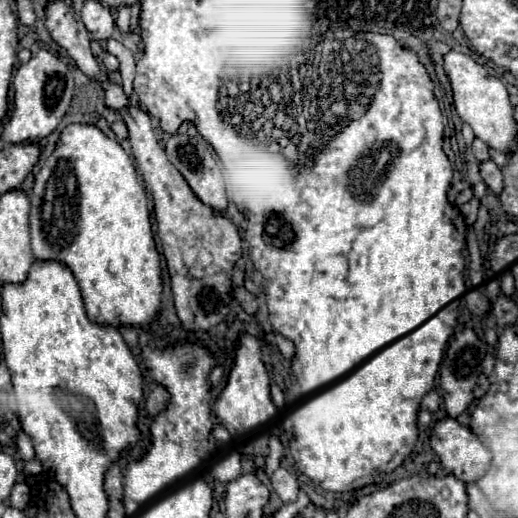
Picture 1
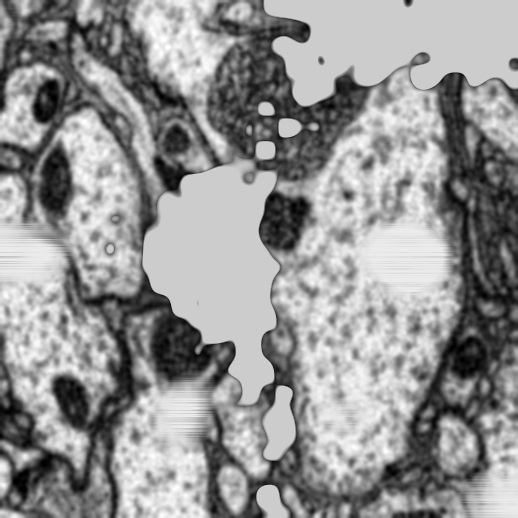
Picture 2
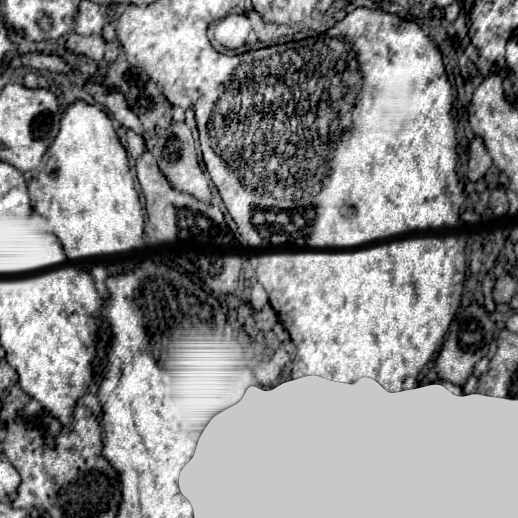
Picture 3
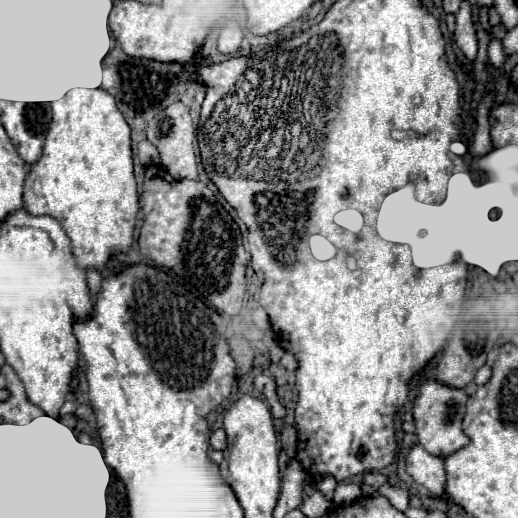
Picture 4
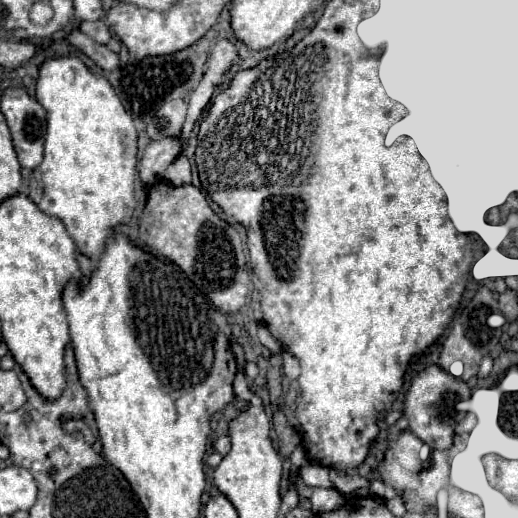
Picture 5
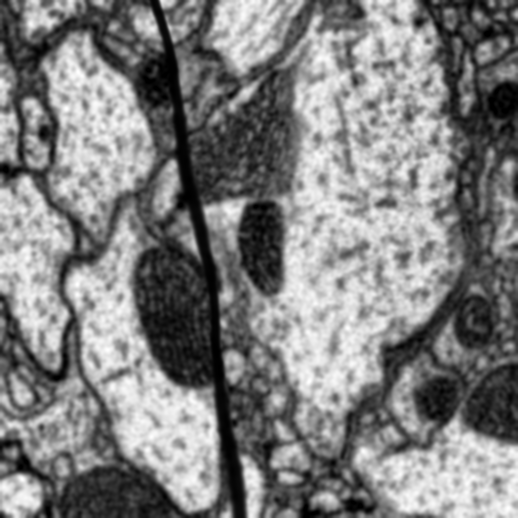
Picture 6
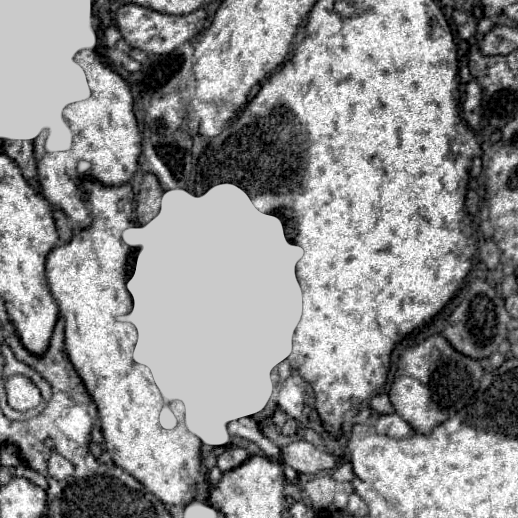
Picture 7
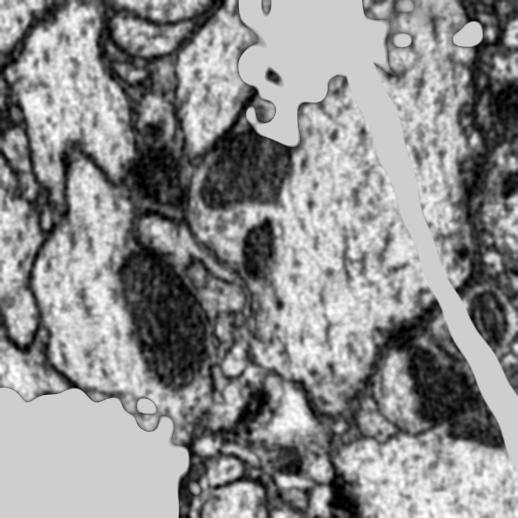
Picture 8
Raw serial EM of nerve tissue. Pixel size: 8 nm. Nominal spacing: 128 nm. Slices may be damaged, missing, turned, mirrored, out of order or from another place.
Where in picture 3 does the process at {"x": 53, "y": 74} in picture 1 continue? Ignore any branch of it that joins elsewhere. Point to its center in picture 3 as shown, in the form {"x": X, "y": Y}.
{"x": 24, "y": 120}

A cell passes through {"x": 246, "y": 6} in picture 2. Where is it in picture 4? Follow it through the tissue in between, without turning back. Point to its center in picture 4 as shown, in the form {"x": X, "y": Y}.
{"x": 230, "y": 41}

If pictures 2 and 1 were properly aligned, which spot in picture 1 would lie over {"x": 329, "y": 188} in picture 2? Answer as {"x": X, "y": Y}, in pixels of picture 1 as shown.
{"x": 333, "y": 195}

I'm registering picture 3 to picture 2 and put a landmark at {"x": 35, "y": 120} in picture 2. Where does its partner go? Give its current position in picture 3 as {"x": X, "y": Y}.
{"x": 36, "y": 132}

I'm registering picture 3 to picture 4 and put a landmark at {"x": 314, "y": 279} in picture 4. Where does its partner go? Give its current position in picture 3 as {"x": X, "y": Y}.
{"x": 313, "y": 265}

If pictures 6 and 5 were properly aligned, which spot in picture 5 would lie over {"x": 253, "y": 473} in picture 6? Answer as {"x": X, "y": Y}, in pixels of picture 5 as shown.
{"x": 271, "y": 470}

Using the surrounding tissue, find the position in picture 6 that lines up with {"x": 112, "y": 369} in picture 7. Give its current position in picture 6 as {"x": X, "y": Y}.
{"x": 121, "y": 368}

